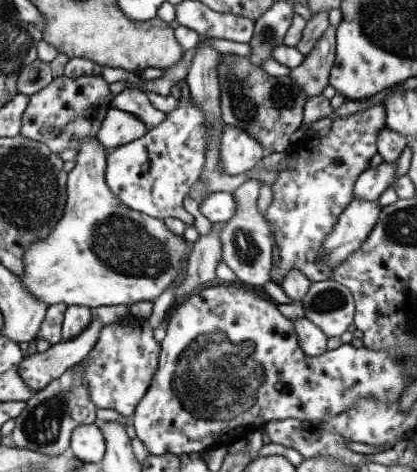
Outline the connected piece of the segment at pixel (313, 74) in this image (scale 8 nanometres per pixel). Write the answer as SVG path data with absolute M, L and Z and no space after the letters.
M327 25L325 32L313 45L313 49L304 57L299 66L292 68L289 78L297 82L297 86L305 92L305 98L321 95L321 91L329 82L329 71L335 58L334 34L336 28Z

